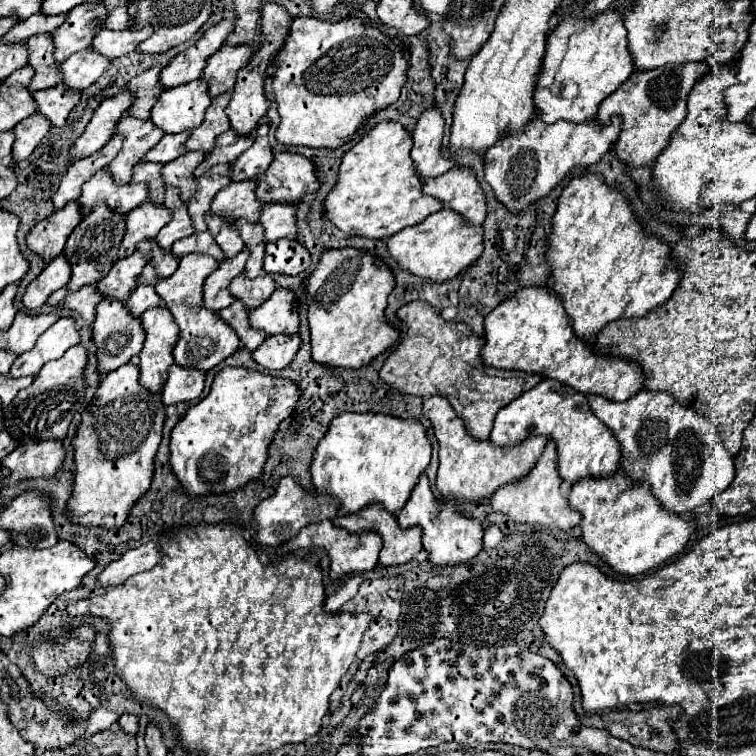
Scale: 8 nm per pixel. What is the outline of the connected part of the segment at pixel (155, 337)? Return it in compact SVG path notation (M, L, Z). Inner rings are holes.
M166 307L148 309L140 319L146 331L144 349L140 351L140 383L156 393L162 389L168 367L174 363L172 349L178 341L178 329Z

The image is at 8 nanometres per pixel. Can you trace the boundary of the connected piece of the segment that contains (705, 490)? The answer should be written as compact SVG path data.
M642 389L628 401L610 401L606 397L594 395L588 397L588 403L616 435L616 439L622 445L622 467L628 473L632 481L644 481L650 485L656 499L662 503L662 507L668 507L672 513L692 513L698 505L712 501L720 491L728 488L734 479L734 457L724 447L720 435L716 433L712 421L704 417L704 413L682 407L670 393L660 393L652 389Z

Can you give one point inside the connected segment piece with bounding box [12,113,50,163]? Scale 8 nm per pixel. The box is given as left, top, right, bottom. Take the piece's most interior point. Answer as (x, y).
(29, 133)

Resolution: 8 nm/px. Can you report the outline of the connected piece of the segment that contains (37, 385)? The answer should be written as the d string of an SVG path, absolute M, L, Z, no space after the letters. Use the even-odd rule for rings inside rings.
M82 343L68 349L64 357L48 361L44 369L36 375L36 381L22 389L10 405L4 407L4 425L18 443L24 441L44 441L46 437L60 437L64 439L68 427L76 413L80 411L86 399L86 379L84 369L88 365L88 351Z

